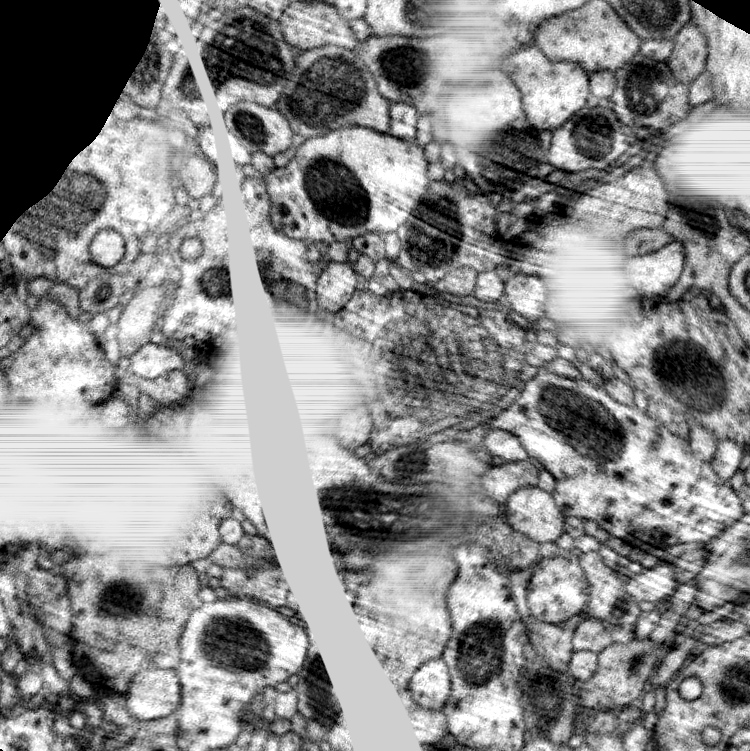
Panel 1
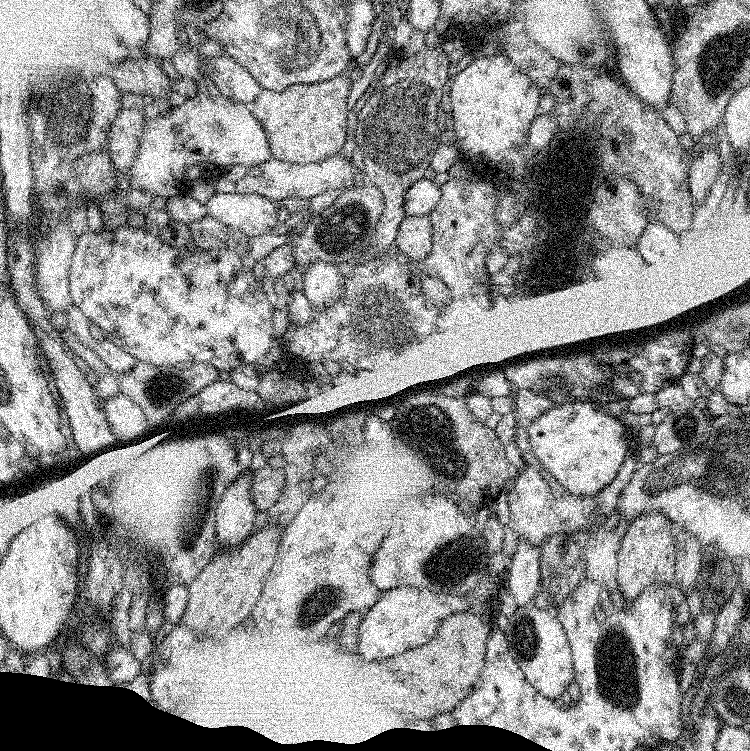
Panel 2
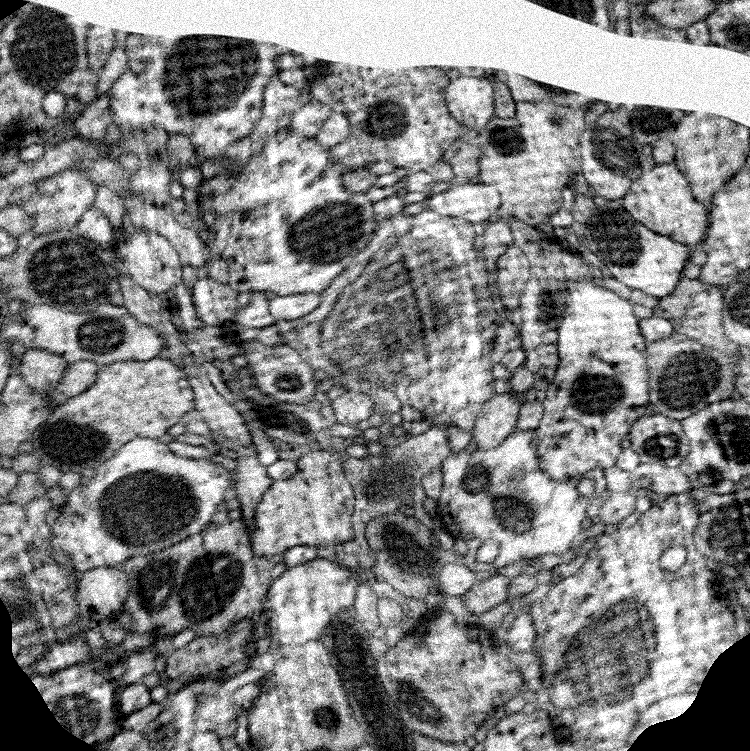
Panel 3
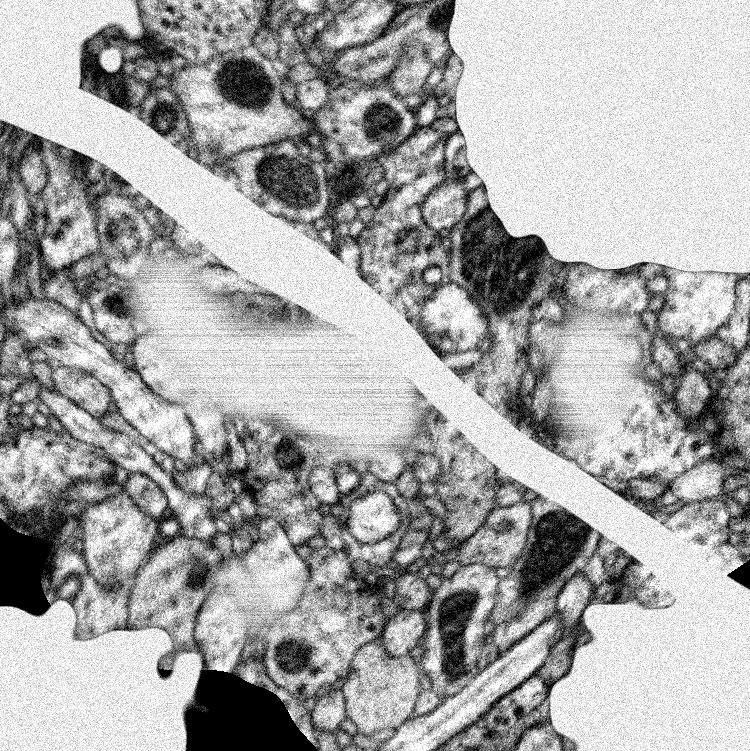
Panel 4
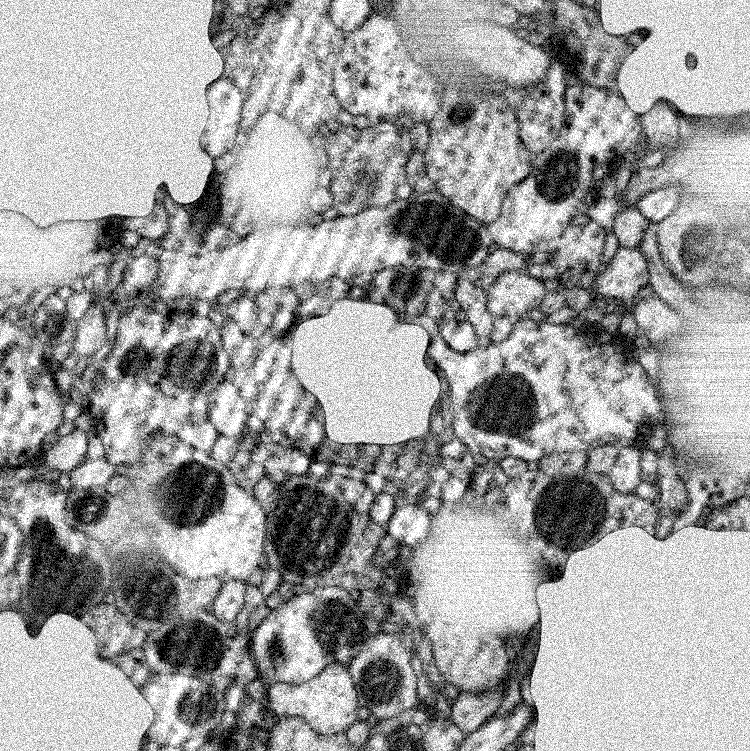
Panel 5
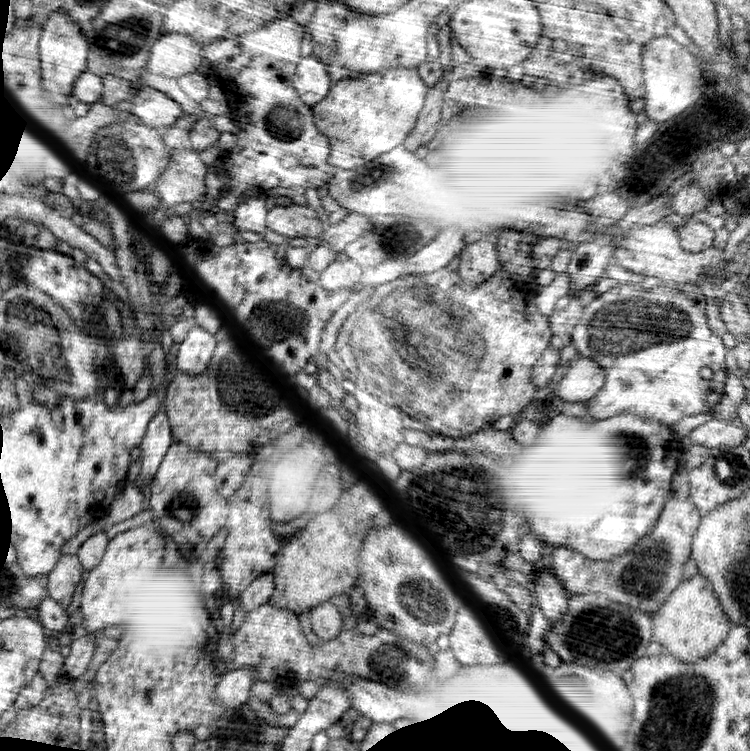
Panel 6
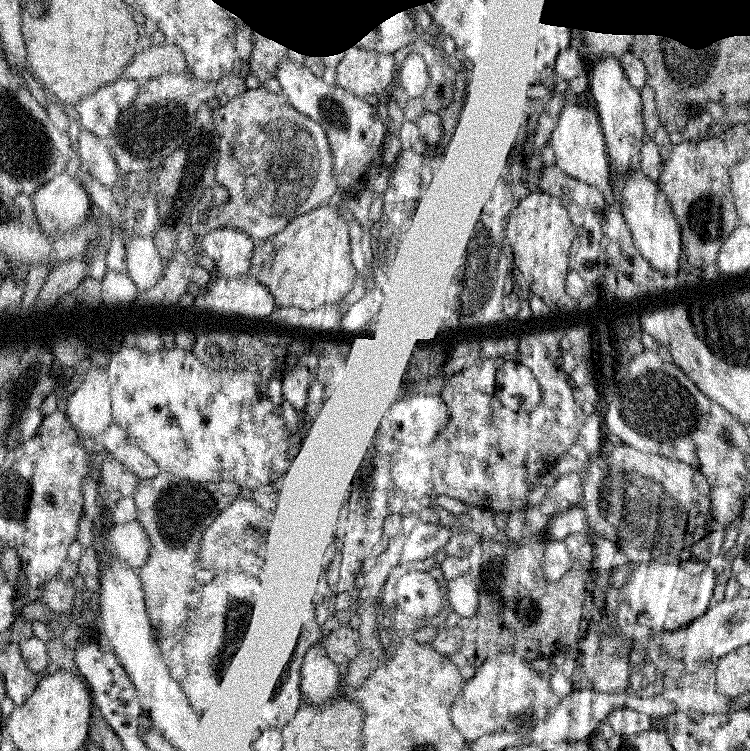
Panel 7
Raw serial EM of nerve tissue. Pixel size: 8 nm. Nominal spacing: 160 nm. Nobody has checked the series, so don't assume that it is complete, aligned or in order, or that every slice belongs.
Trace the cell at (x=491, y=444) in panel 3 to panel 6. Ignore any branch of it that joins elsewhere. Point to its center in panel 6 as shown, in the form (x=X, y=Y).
(x=583, y=380)

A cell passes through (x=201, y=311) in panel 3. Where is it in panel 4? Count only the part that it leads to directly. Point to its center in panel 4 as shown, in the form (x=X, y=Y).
(x=589, y=285)

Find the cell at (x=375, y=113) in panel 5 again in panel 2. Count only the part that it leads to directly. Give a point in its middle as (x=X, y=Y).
(x=422, y=10)

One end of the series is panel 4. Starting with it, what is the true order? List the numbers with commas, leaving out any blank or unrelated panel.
4, 7, 2, 6, 5, 1, 3

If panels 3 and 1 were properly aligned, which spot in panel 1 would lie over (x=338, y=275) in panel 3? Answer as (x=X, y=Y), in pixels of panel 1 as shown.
(x=522, y=405)

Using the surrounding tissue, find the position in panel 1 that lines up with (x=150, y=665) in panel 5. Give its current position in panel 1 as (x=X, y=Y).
(x=373, y=22)

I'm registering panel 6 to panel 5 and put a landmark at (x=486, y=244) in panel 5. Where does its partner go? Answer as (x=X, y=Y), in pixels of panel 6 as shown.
(x=338, y=183)

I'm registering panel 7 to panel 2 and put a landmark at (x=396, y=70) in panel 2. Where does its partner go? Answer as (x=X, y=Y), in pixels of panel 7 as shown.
(x=402, y=186)

